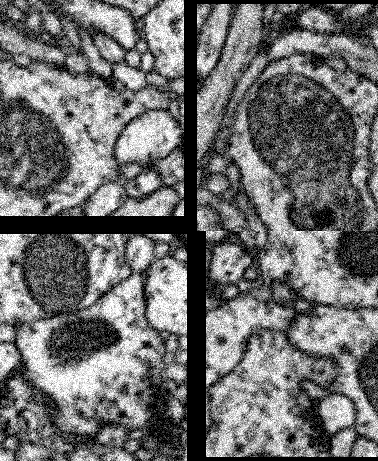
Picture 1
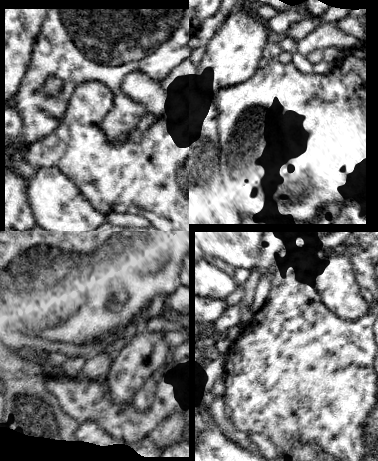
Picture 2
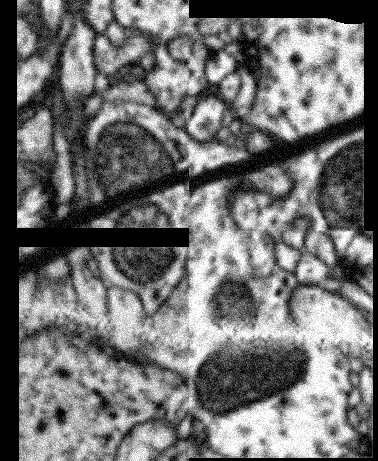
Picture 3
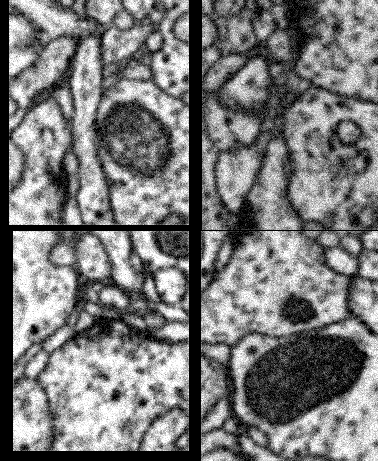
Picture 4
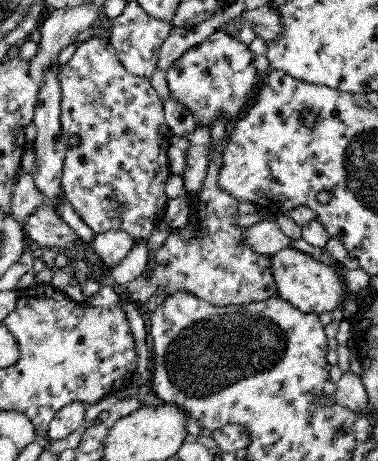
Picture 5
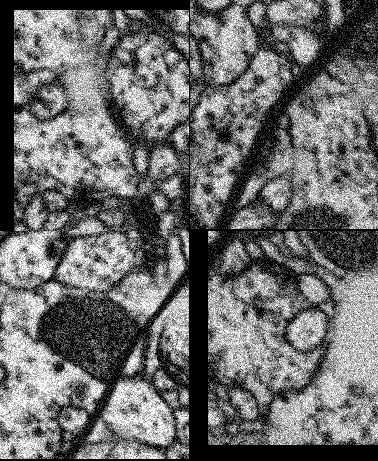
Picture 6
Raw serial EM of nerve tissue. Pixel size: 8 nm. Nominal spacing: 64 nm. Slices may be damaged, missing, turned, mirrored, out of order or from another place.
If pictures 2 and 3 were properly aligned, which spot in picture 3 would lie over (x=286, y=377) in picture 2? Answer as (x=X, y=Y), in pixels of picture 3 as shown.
(x=50, y=394)

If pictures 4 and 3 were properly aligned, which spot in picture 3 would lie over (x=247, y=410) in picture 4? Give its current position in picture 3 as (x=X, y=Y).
(x=191, y=406)

